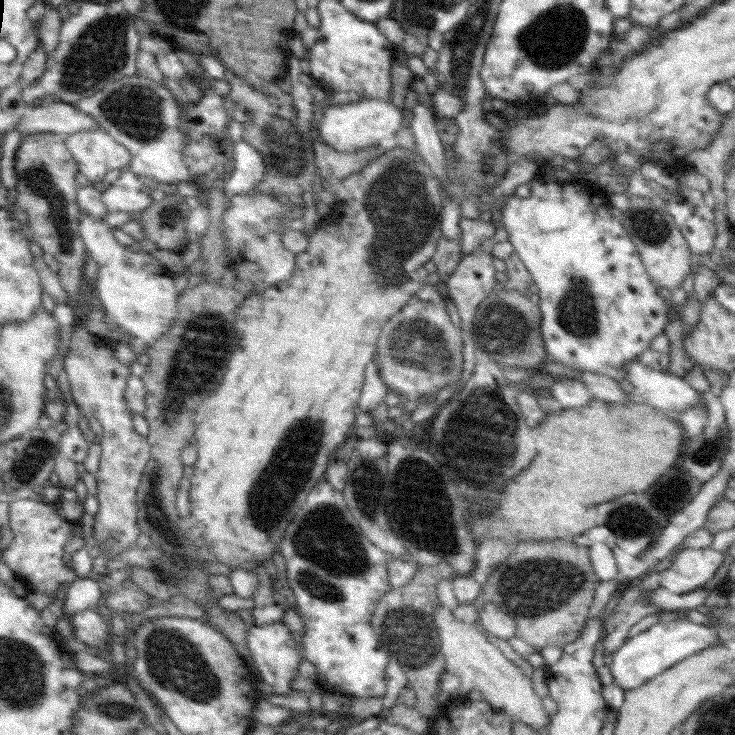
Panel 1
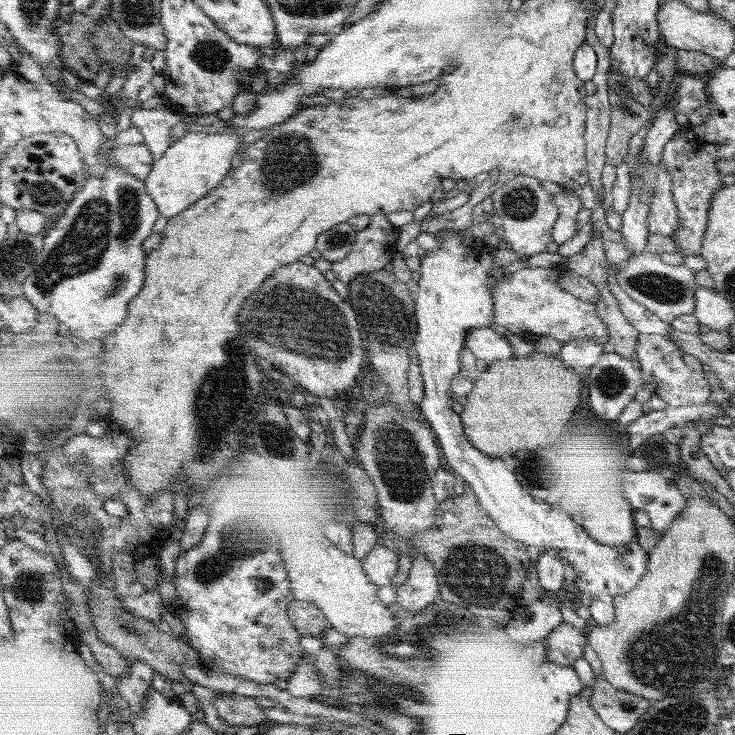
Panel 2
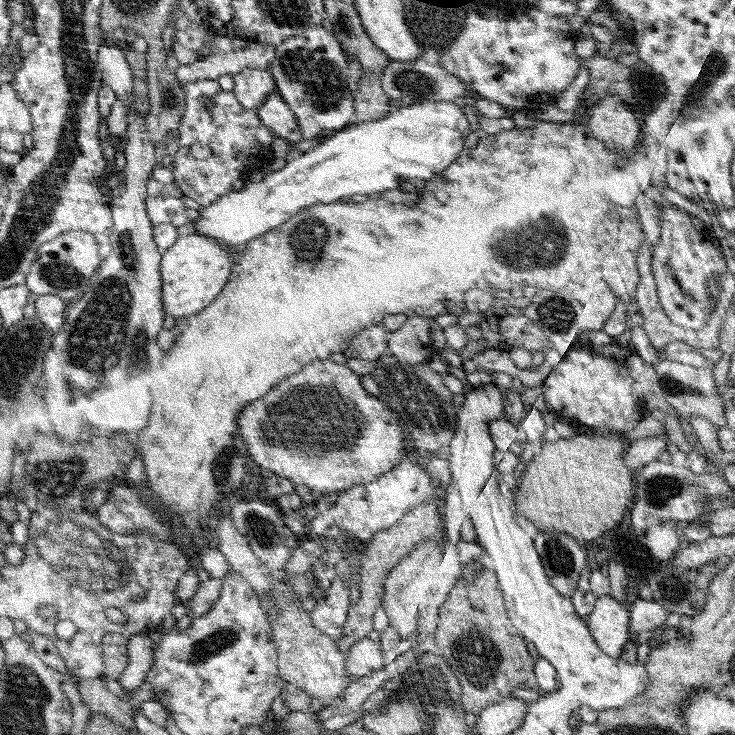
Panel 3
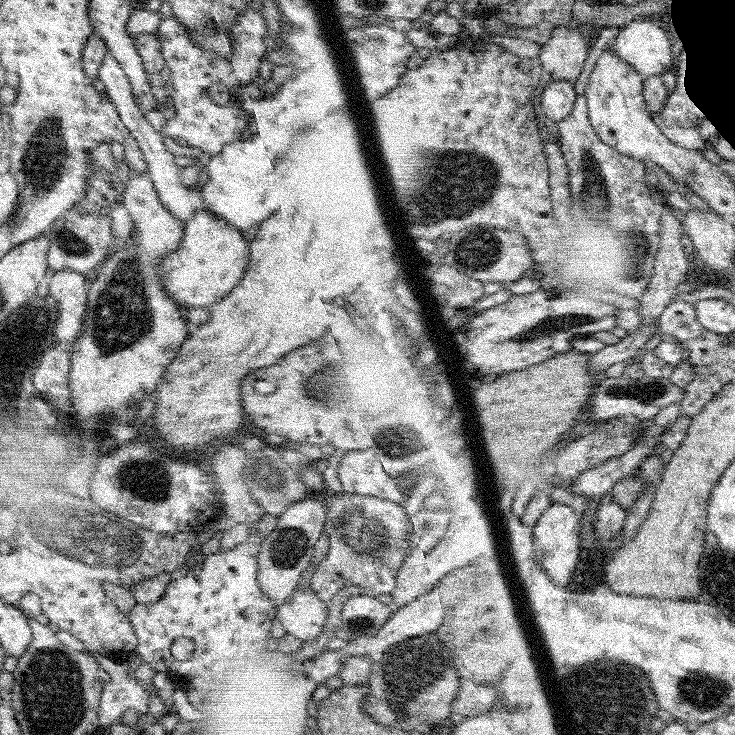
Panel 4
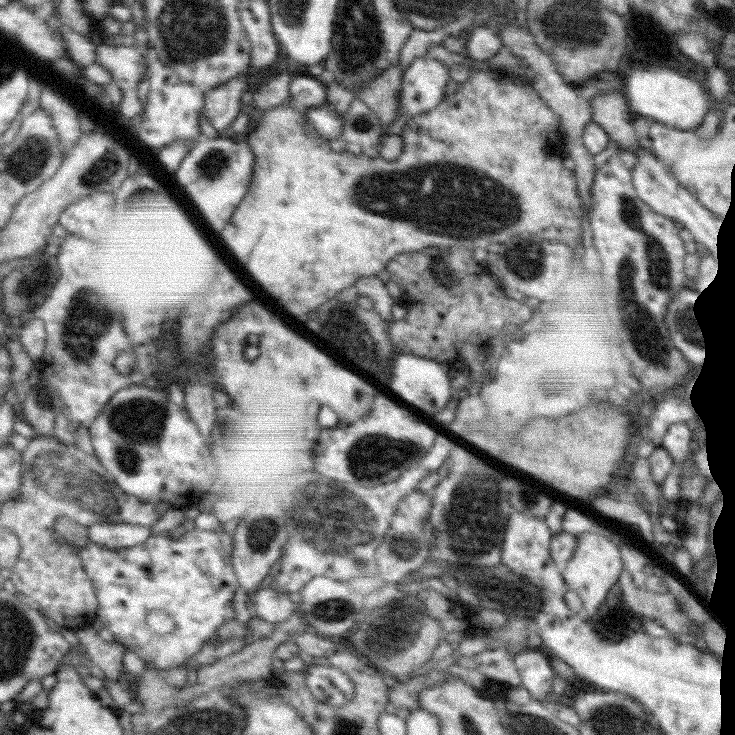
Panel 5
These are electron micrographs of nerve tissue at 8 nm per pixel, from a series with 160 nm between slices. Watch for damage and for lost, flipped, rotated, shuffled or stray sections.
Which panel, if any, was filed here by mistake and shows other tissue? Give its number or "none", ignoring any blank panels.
none

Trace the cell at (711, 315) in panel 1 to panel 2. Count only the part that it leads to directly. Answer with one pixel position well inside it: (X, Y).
(528, 302)

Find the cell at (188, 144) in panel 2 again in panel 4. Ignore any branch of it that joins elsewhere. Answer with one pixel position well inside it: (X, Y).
(209, 265)

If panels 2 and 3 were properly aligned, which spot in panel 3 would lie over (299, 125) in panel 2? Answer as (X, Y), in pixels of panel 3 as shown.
(310, 218)

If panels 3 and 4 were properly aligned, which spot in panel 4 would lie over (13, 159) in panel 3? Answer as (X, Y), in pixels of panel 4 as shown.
(5, 105)

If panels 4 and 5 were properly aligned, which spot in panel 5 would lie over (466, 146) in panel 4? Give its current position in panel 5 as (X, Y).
(506, 170)

